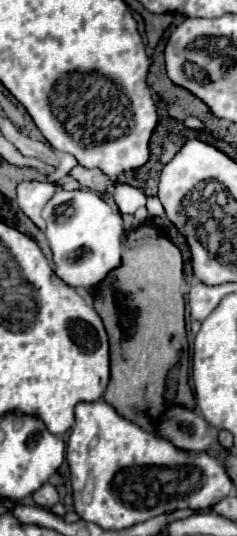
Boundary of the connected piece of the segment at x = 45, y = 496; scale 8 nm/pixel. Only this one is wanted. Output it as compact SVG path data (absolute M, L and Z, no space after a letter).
M45 483L33 493L33 501L35 501L35 505L39 505L43 509L51 509L59 501L57 489L51 483Z

